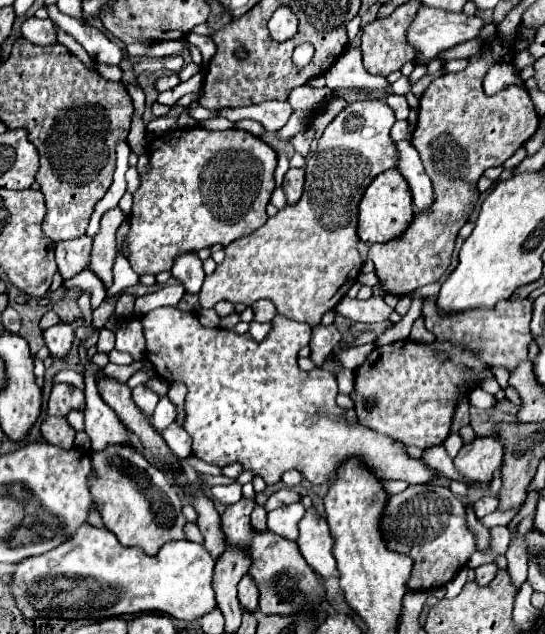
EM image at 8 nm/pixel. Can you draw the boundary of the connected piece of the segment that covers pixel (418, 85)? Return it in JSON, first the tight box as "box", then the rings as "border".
{"box":[412,68,443,97],"border":[[[441,68],[433,75],[424,75],[424,77],[418,79],[418,81],[412,85],[412,93],[414,93],[416,97],[420,97],[420,95],[424,93],[424,89],[430,85],[430,81],[432,81],[435,77],[441,76],[442,74],[443,70]]]}

